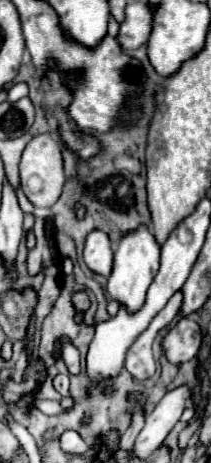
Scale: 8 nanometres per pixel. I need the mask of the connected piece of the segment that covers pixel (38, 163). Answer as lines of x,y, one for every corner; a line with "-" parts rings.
49,133
37,135
33,137
21,157
19,163
19,173
21,173
21,189
25,191
27,199
35,205
35,207
51,207
59,195
61,189
65,185
65,175
63,175
63,157
61,157
61,143
57,137
51,137

